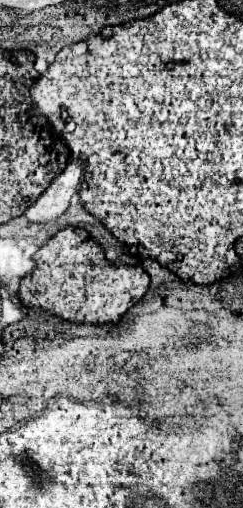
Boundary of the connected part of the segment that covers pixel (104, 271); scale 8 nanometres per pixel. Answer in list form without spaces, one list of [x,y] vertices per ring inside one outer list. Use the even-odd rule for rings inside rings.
[[[63,229],[59,235],[51,237],[37,253],[35,253],[35,269],[21,279],[19,285],[19,299],[25,307],[31,309],[43,309],[51,315],[71,321],[71,323],[83,323],[83,325],[107,325],[107,323],[119,323],[123,313],[131,309],[147,291],[149,287],[149,275],[141,267],[131,265],[117,265],[105,259],[103,249],[99,243],[95,243],[85,231],[71,231]]]

